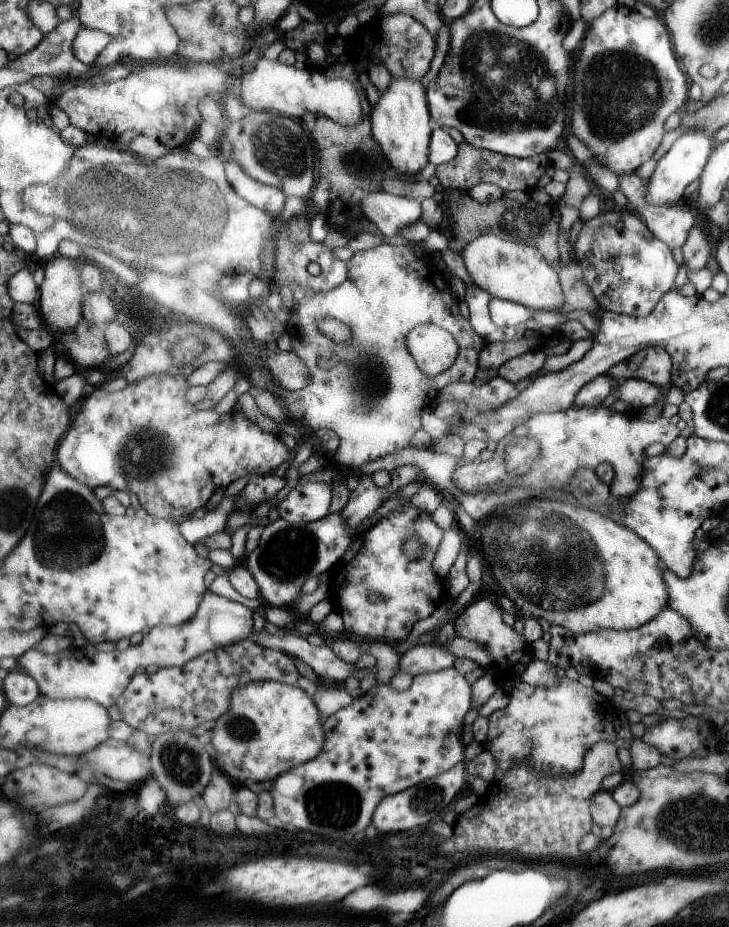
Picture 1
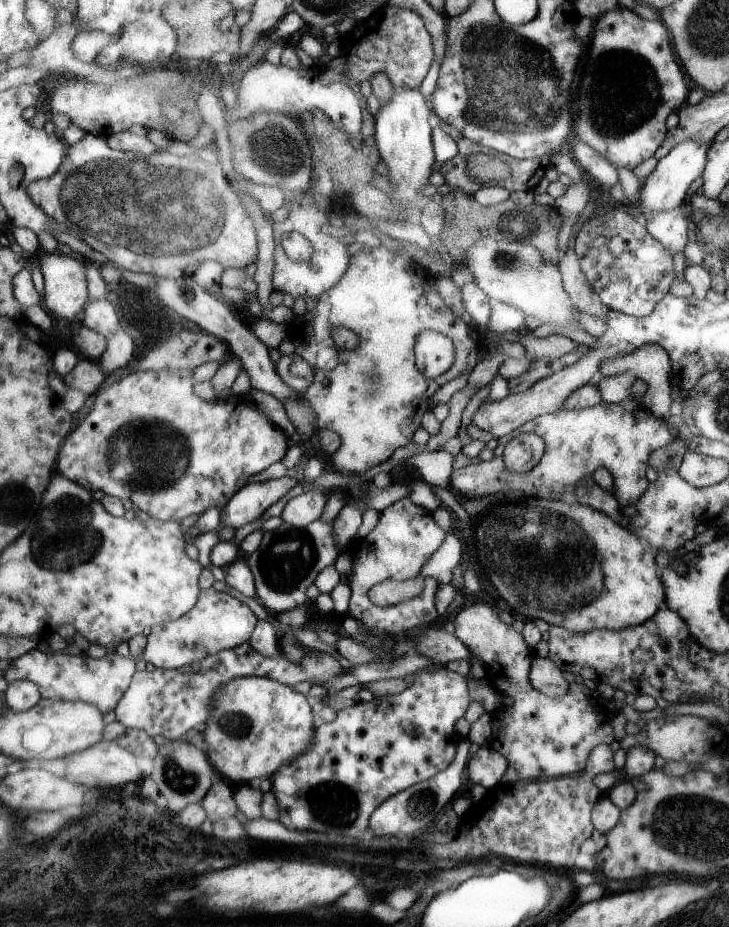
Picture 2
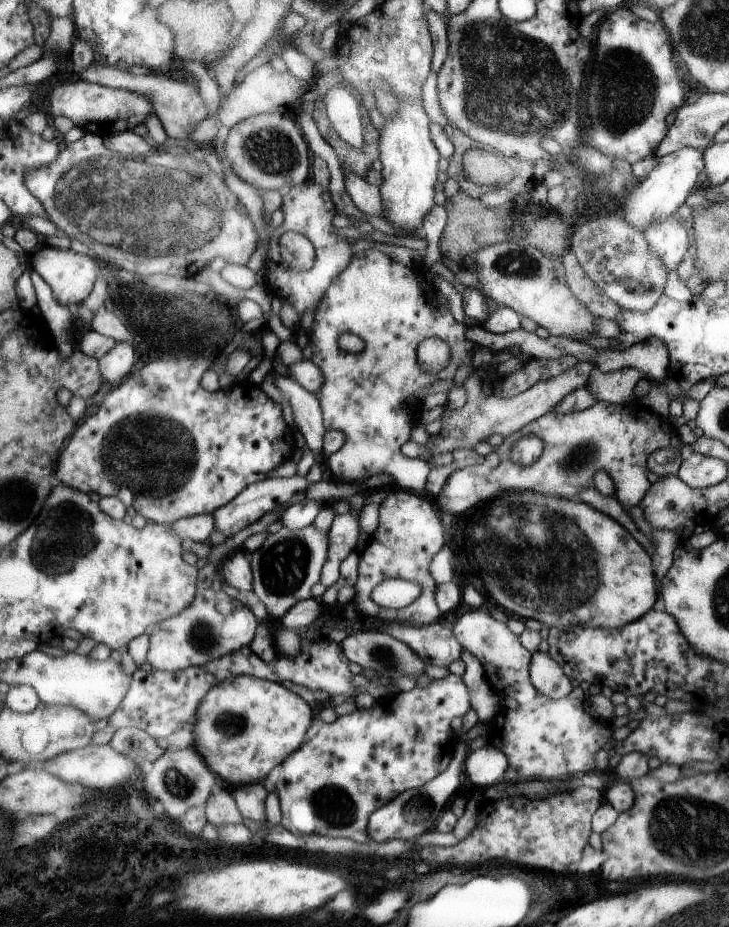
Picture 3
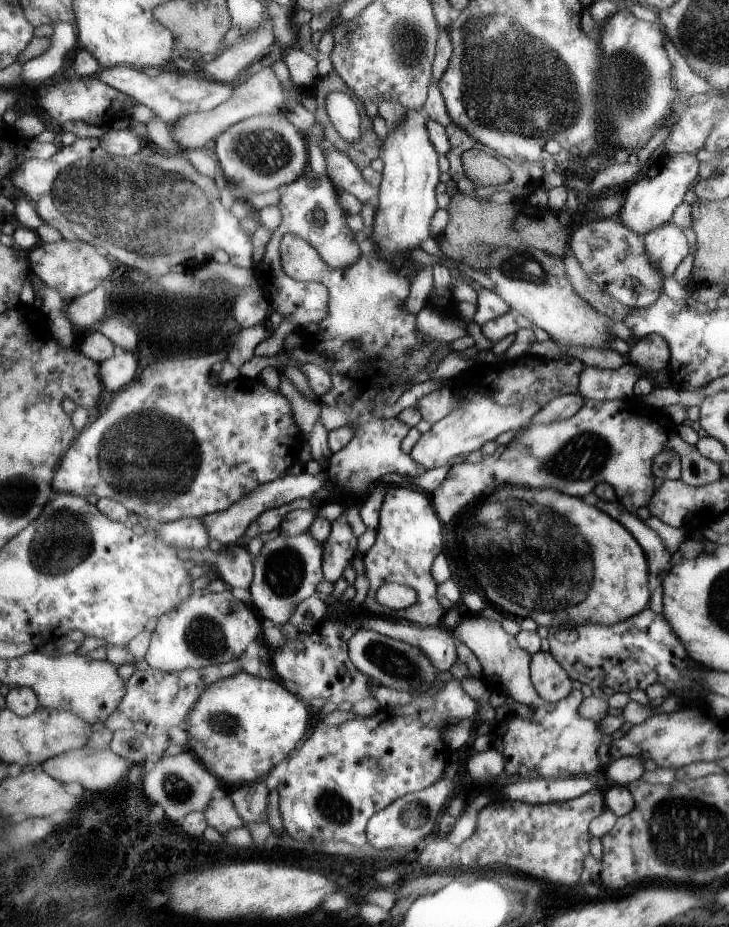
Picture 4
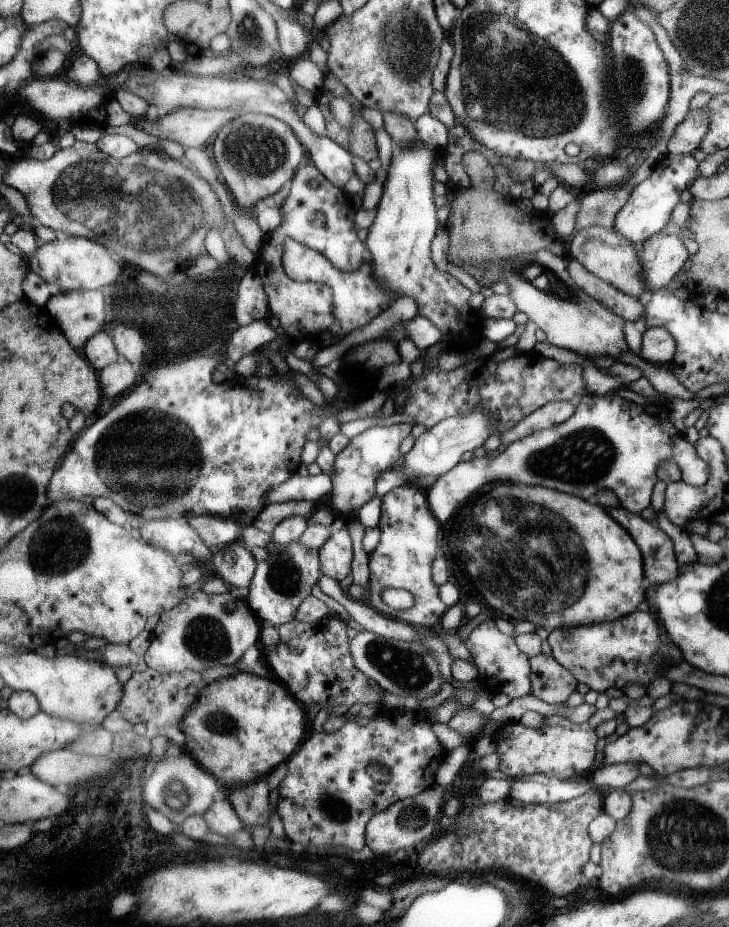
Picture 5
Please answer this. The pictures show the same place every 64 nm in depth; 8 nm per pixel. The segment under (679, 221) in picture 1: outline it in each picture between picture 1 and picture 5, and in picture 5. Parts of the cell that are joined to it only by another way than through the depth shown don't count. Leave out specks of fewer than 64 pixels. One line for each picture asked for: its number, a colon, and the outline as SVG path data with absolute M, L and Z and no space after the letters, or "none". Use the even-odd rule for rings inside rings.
2: M681 208L669 212L643 212L643 218L647 222L645 228L649 230L649 234L679 258L689 242L687 218L681 214Z
3: M675 214L667 216L667 218L661 218L657 222L651 222L643 230L645 240L649 240L653 250L663 256L669 270L677 270L681 258L687 256L687 250L689 250L689 244L691 244L683 224L677 222L673 216Z
4: M667 222L645 234L645 250L649 254L649 260L659 266L663 278L667 278L669 274L677 272L677 266L687 256L689 246L683 228Z
5: M653 234L639 246L639 258L643 270L643 280L649 292L657 292L665 288L665 284L675 276L675 272L683 272L683 266L689 264L687 242L681 240L681 234Z

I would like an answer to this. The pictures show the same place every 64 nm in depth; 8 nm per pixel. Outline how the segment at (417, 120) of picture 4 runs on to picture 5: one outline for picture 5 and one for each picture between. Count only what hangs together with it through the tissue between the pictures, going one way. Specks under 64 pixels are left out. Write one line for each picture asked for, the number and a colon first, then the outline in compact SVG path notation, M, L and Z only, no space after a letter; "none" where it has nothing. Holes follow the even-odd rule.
5: M421 132L413 144L407 148L395 146L391 168L387 170L385 194L377 208L373 226L369 228L367 252L375 258L377 278L401 292L401 296L413 296L417 300L419 312L429 318L437 328L449 338L439 342L429 354L423 352L425 376L411 388L395 394L393 386L391 396L395 400L397 412L413 416L415 424L423 424L427 430L433 430L439 422L457 416L469 416L473 410L489 408L501 420L501 434L513 430L519 422L545 408L549 402L573 402L577 404L583 396L583 368L579 364L561 364L557 360L543 358L541 354L517 354L515 358L495 364L491 358L473 360L463 368L457 368L451 374L441 374L435 370L437 354L445 352L467 352L469 348L479 348L485 342L483 334L483 316L471 306L471 290L459 284L451 274L443 274L433 260L433 240L439 230L437 204L435 204L435 162L439 160L439 150L421 138Z

